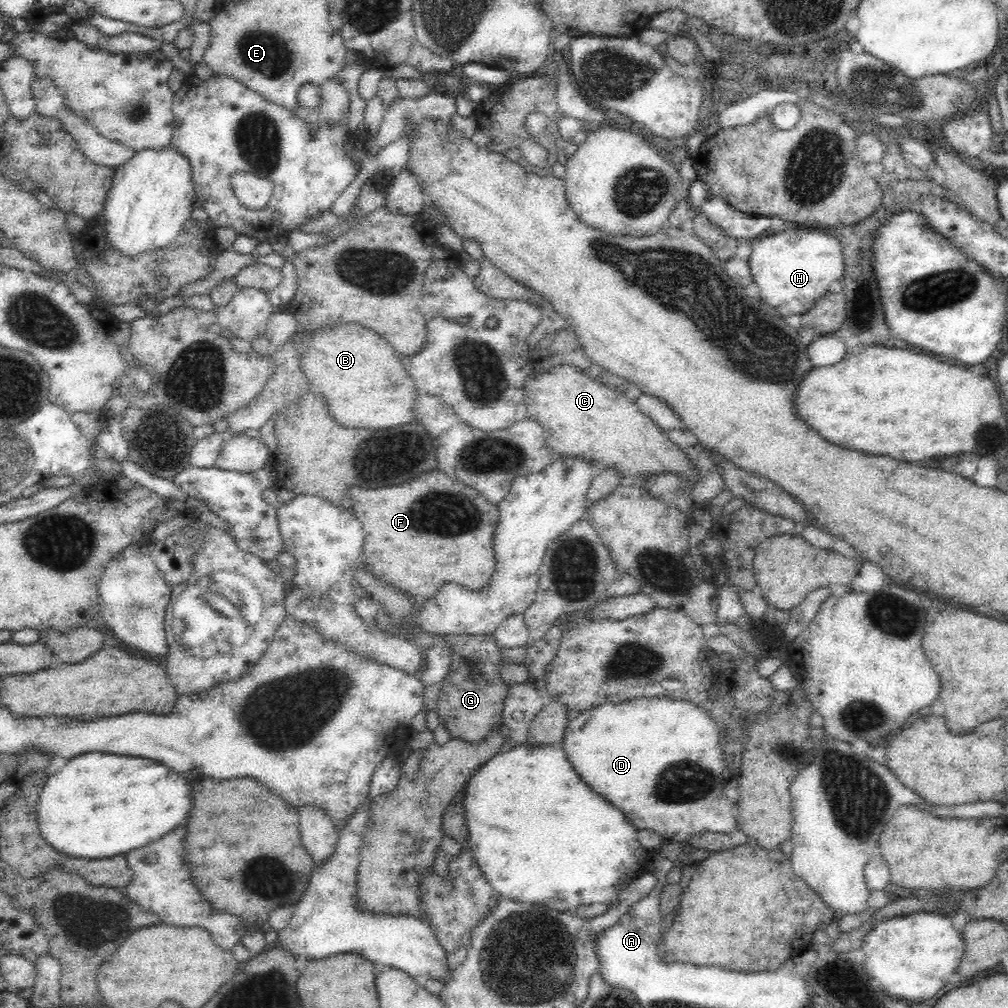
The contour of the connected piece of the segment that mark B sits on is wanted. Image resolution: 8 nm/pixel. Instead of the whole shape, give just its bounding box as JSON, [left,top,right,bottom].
[300,324,419,430]

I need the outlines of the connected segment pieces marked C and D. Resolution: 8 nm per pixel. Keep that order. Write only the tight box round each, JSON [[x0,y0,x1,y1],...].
[[523,364,696,486],[561,698,738,844]]

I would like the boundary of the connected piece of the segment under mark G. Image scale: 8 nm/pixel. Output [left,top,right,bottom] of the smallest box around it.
[432,634,514,743]

